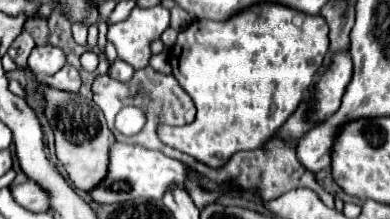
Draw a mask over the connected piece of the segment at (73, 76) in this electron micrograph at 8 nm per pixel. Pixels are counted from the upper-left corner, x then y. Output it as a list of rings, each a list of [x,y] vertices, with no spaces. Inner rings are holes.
[[[66,64],[60,72],[56,72],[54,76],[44,76],[42,82],[50,84],[52,88],[66,88],[68,92],[78,92],[82,86],[82,78],[80,78],[80,70]]]

